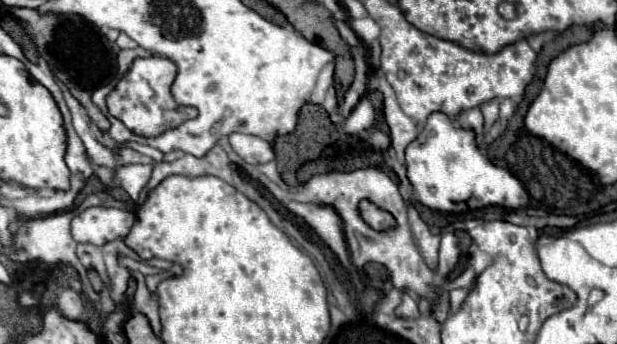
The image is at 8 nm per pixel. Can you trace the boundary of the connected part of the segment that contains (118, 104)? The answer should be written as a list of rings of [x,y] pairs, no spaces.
[[[145,57],[135,59],[127,75],[117,83],[115,91],[107,97],[109,113],[117,119],[121,119],[133,133],[145,135],[145,137],[157,137],[163,131],[169,131],[177,125],[181,125],[187,119],[193,119],[197,115],[195,107],[177,105],[171,95],[171,85],[175,81],[177,65],[171,59],[165,57]]]

